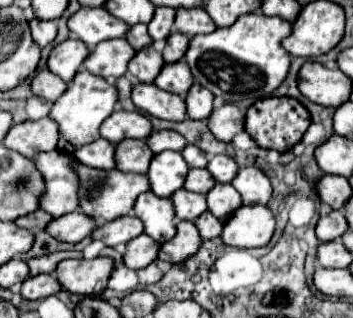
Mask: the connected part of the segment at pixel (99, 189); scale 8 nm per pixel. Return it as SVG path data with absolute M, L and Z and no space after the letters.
M74 163L74 167L78 169L80 175L80 211L90 215L92 219L96 219L96 223L104 225L108 221L114 221L122 215L128 215L134 207L134 201L138 199L138 195L150 191L150 181L146 179L146 175L130 175L130 173L122 173L118 169L114 171L98 171L92 167L86 167L82 163Z

